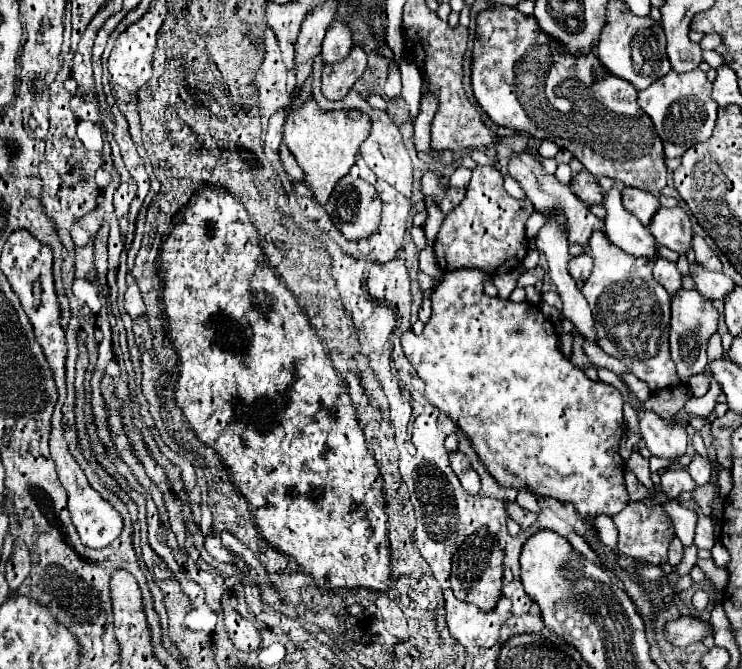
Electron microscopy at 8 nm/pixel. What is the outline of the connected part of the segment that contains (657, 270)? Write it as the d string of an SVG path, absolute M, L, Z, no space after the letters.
M666 258L654 260L654 272L652 274L654 274L654 280L658 284L662 284L670 294L674 294L682 286L682 276L680 276L676 264L666 260Z

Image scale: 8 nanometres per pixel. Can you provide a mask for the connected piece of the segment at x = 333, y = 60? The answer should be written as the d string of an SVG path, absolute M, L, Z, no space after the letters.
M334 22L330 30L326 32L326 38L322 42L322 60L324 64L338 64L342 62L352 48L352 36L350 30L342 22Z

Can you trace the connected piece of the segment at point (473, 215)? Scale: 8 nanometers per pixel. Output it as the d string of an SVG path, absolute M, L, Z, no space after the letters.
M478 166L472 170L464 200L444 216L434 242L436 262L443 273L458 268L480 268L490 276L501 275L518 268L528 252L524 224L534 212L528 200L516 200L506 194L502 174L494 166Z

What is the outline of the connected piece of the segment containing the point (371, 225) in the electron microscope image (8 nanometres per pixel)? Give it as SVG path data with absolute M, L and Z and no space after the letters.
M350 174L344 176L334 192L330 194L326 206L324 206L326 214L330 214L332 218L332 224L338 226L340 234L346 238L346 240L362 240L362 238L368 238L370 234L376 232L376 228L380 226L380 196L378 192L374 190L374 186L370 186L368 182L360 180L360 178L352 178Z

